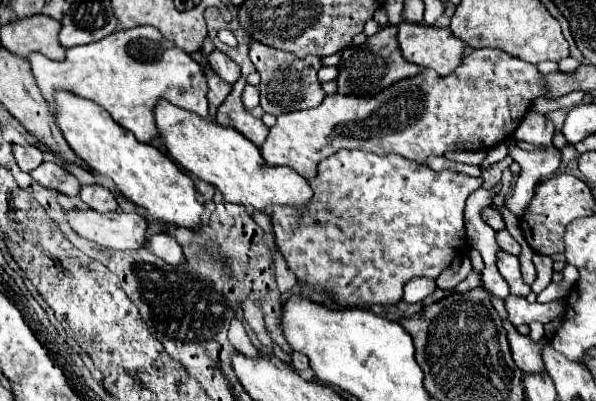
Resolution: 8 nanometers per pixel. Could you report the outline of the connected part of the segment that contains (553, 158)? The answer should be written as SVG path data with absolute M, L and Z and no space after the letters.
M514 143L508 147L508 151L510 151L510 157L520 163L522 173L516 181L512 197L506 199L506 207L516 217L520 217L522 211L526 209L526 205L530 203L530 199L534 197L536 185L560 167L562 151L556 149L554 145L544 147L544 149L536 149L536 151L522 151Z

